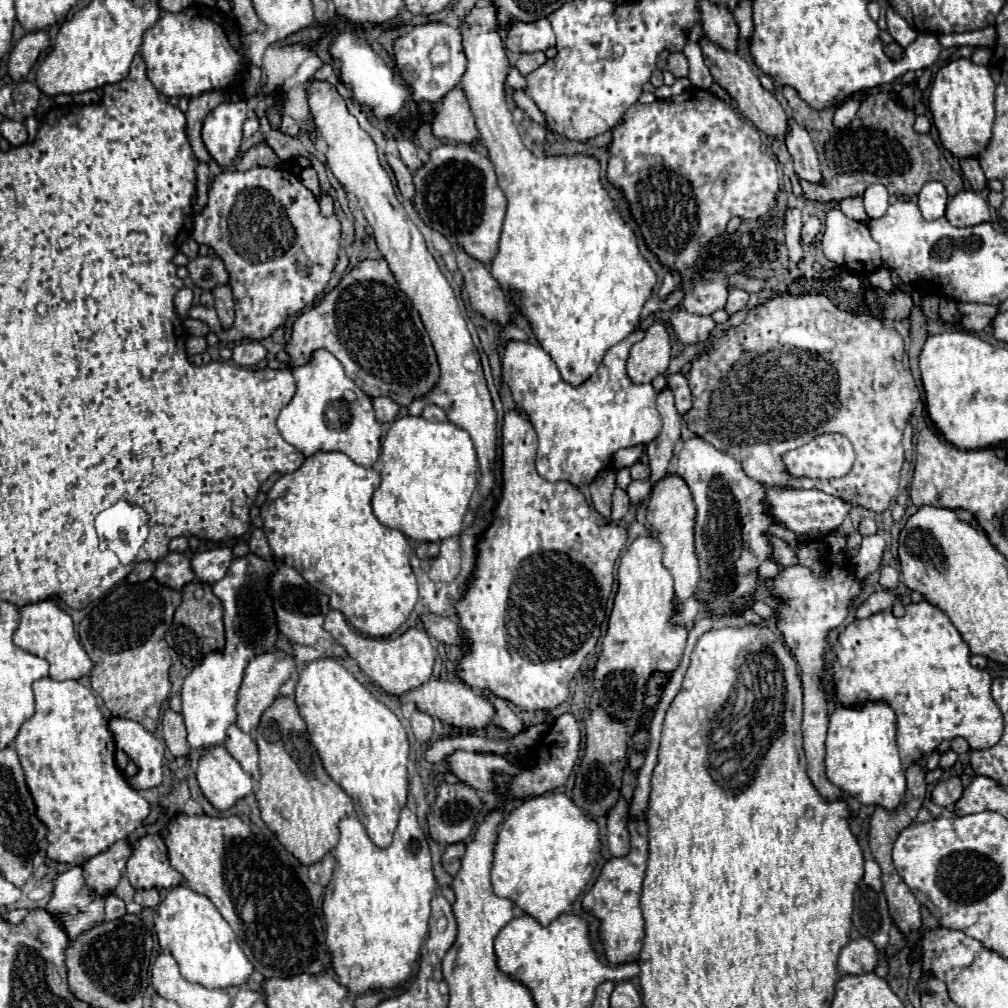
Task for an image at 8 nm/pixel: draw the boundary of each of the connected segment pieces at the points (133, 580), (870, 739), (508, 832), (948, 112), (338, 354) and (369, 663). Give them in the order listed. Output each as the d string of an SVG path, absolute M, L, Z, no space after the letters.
M139 562L139 564L135 564L135 568L127 576L127 582L129 584L137 584L141 580L149 580L153 576L153 568L155 568L153 562Z
M867 700L859 706L837 706L827 732L827 776L845 794L863 804L895 808L906 791L905 770L897 750L897 714L881 700Z
M549 792L525 800L501 824L491 884L497 896L513 900L543 926L563 914L585 890L601 860L599 826L567 794Z
M967 58L941 66L931 82L929 110L939 130L939 140L955 158L977 158L991 140L995 120L995 82L985 66L977 66Z
M363 260L355 268L351 268L339 284L325 294L323 302L315 308L309 308L299 314L299 318L293 324L293 334L287 344L287 352L291 356L291 364L301 366L309 362L309 356L313 350L325 348L329 350L345 368L347 376L361 384L365 394L371 398L377 396L391 396L397 402L403 402L401 406L409 406L415 398L421 398L427 394L439 380L439 364L435 358L433 344L427 336L427 330L411 306L409 298L399 290L387 262L381 260Z
M331 610L325 618L325 630L347 650L347 654L357 662L361 672L375 686L381 686L391 696L401 696L407 690L419 688L433 674L435 648L429 634L421 628L409 628L405 634L397 638L371 638L353 630L339 610Z

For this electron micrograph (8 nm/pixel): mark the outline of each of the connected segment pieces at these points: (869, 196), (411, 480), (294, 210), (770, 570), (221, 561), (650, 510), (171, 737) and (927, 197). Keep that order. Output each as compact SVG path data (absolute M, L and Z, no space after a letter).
M883 184L869 186L865 190L863 202L865 202L865 210L867 210L869 218L881 218L887 212L887 206L889 206L889 192Z
M403 416L391 424L381 450L381 484L373 494L377 520L387 528L401 530L407 538L417 542L439 542L457 536L477 486L477 454L471 436L453 422L429 422L423 416Z
M255 166L247 172L223 172L213 180L205 208L195 214L193 238L197 244L211 246L229 268L229 284L235 298L235 324L227 332L221 330L214 307L191 306L187 316L207 322L207 326L219 336L219 340L227 344L241 338L263 340L271 336L271 332L281 326L289 316L301 312L319 294L323 294L337 264L341 222L337 214L327 218L319 212L313 192L307 190L301 184L299 176L295 176L291 170Z
M767 560L767 562L763 562L763 564L759 566L759 570L757 570L757 578L759 578L759 580L773 578L777 572L779 572L779 566L777 566L773 560Z
M213 548L195 554L191 558L191 568L197 580L205 584L213 584L225 576L231 562L233 562L231 548Z
M667 476L659 480L651 492L647 504L647 520L657 534L657 540L663 548L663 566L671 572L675 580L675 614L671 622L691 630L695 624L695 616L701 610L701 602L697 600L697 584L699 584L699 558L695 550L695 504L689 492L689 486L679 476Z
M171 708L165 710L165 714L163 714L163 738L173 756L187 756L189 744L187 744L183 716L173 712Z
M929 182L919 192L919 208L925 220L937 220L945 216L947 206L947 192L941 182Z

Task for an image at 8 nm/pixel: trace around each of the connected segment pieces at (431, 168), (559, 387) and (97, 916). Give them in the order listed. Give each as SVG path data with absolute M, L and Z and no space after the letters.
M445 144L429 152L429 162L413 172L415 198L421 220L431 230L443 234L453 246L463 248L471 258L489 264L499 246L507 198L497 184L497 174L487 154L471 146Z
M637 330L609 348L597 372L581 386L563 382L557 366L541 346L515 340L507 342L501 360L503 382L507 382L513 400L521 400L521 408L525 400L525 412L539 436L537 472L545 480L565 480L575 486L591 484L611 464L617 450L649 444L659 434L661 418L655 408L659 390L651 384L633 384L625 372L625 358L643 334L643 330Z
M73 866L73 868L69 868L57 876L55 886L53 886L53 896L47 902L45 910L59 922L59 926L67 932L67 938L73 942L83 932L89 932L91 928L105 922L105 898L111 894L113 894L113 890L109 890L107 894L99 894L97 890L89 888L85 874L83 874L83 868Z

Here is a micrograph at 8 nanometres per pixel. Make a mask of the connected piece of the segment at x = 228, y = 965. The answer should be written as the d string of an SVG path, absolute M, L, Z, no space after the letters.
M187 886L171 888L167 898L157 906L153 924L159 946L173 954L185 980L197 982L205 988L231 988L243 986L253 974L253 966L237 944L231 926L207 896L197 894Z

